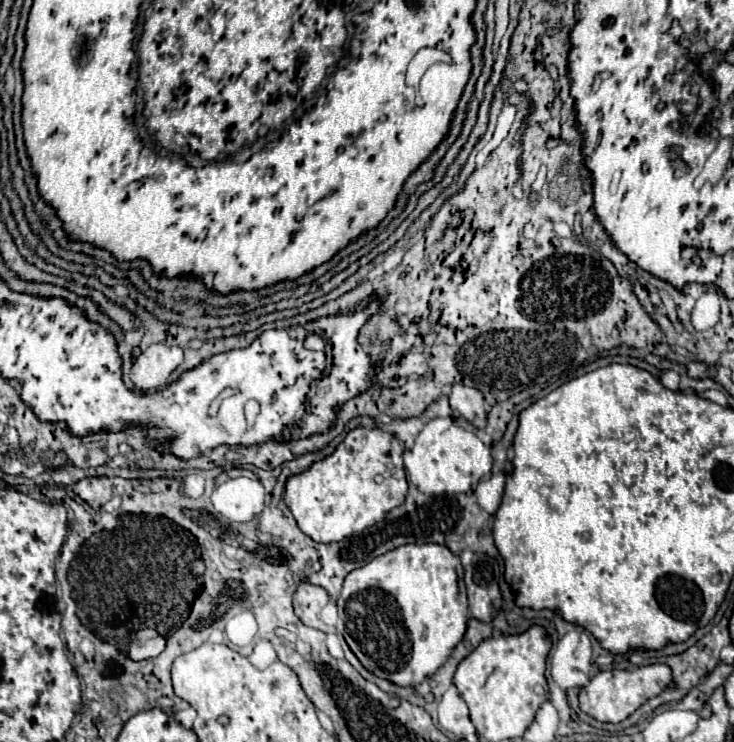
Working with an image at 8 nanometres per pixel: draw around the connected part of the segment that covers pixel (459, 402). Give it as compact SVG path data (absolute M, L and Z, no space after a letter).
M454 385L450 393L450 407L458 411L468 423L478 429L486 427L486 411L484 411L484 397L478 389L470 389L466 385Z

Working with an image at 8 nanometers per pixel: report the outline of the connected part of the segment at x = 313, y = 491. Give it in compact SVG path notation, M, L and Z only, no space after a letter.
M378 427L352 429L330 457L286 481L284 501L300 531L316 543L336 543L362 533L388 511L402 505L408 493L402 453L402 443Z

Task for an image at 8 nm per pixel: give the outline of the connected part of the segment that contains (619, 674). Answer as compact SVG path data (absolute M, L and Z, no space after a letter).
M646 665L626 671L600 671L582 691L580 691L580 709L594 717L596 721L604 723L620 723L626 717L630 717L642 703L646 703L650 697L660 695L666 685L672 681L672 673L668 665Z

